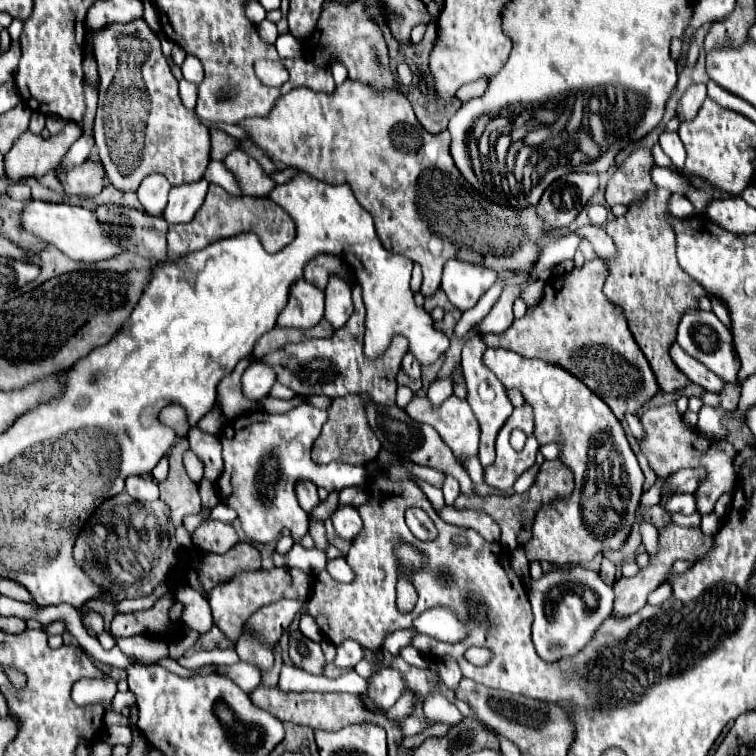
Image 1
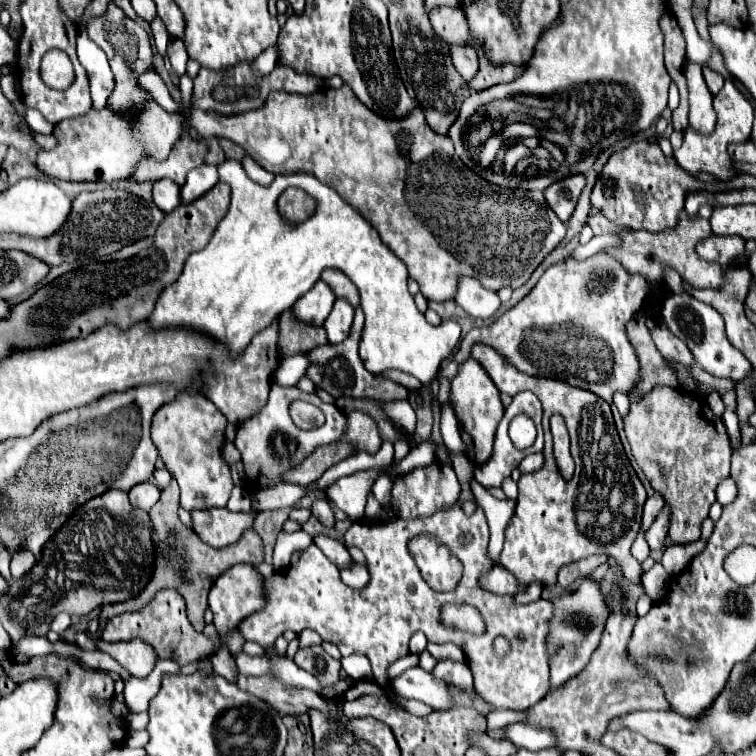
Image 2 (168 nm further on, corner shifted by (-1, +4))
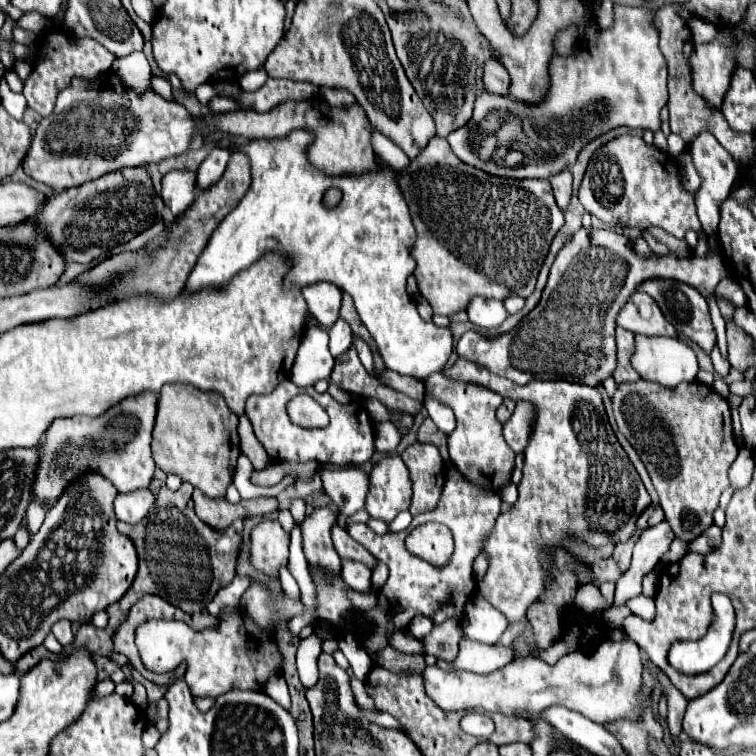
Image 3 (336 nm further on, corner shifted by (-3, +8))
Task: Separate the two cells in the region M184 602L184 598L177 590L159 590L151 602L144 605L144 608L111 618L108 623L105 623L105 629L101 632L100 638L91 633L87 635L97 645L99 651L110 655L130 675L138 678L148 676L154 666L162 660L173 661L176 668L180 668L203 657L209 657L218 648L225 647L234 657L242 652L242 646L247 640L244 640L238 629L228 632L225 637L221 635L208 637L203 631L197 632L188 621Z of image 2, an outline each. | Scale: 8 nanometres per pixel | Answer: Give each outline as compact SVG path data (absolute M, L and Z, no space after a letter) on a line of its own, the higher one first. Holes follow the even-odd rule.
M159 590L151 602L144 605L144 608L111 618L108 623L105 623L105 629L101 632L100 638L104 642L111 643L127 642L134 639L142 640L155 650L158 662L162 660L173 661L176 668L196 662L203 657L209 657L218 648L225 647L234 657L242 652L242 646L247 640L244 640L238 629L228 632L225 637L221 637L221 635L208 637L203 631L197 632L188 621L184 602L184 598L177 590Z
M87 633L87 635L97 645L99 651L110 655L112 659L116 660L116 663L123 666L124 670L134 677L148 676L158 663L155 650L142 640L111 643L104 642L91 633Z

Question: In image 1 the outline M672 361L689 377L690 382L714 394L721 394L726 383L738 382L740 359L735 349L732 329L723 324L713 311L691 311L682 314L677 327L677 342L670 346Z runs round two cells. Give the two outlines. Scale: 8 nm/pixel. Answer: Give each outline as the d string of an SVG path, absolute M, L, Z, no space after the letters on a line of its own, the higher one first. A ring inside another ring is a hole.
M691 311L682 314L677 327L677 342L681 349L705 364L711 372L717 374L726 383L738 382L740 359L735 349L732 329L723 324L713 311Z
M678 342L670 346L670 356L678 368L689 377L690 382L714 394L721 394L721 391L726 388L726 382L722 378L717 377L717 374L711 372L705 364L687 354Z

